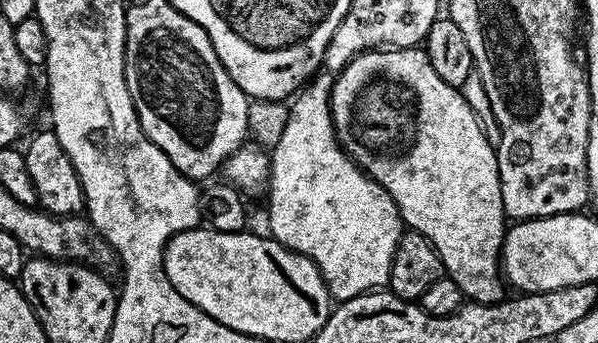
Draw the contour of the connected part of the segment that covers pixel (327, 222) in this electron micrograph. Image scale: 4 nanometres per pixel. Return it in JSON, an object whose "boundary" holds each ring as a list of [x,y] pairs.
{"boundary":[[[319,72],[293,98],[289,106],[287,126],[269,154],[268,208],[274,240],[294,253],[310,257],[320,271],[331,298],[341,303],[361,293],[389,286],[392,259],[398,240],[404,232],[404,222],[392,195],[388,195],[380,183],[373,181],[338,144],[338,137],[334,134],[334,121],[330,117],[331,84],[331,74]]]}

